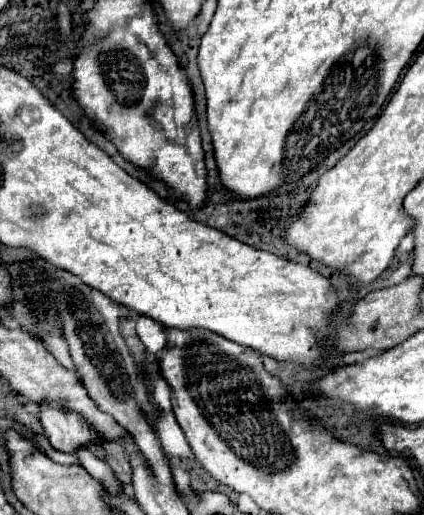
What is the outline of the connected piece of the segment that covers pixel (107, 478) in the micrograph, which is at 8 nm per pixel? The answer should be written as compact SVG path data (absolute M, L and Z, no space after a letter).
M80 449L78 453L76 453L76 457L78 457L78 461L80 461L80 465L92 475L92 477L96 477L104 487L106 487L106 491L110 491L110 493L118 493L120 491L120 483L118 483L118 479L114 477L114 471L110 469L110 465L106 465L106 461L100 461L92 451L88 451L88 449Z

